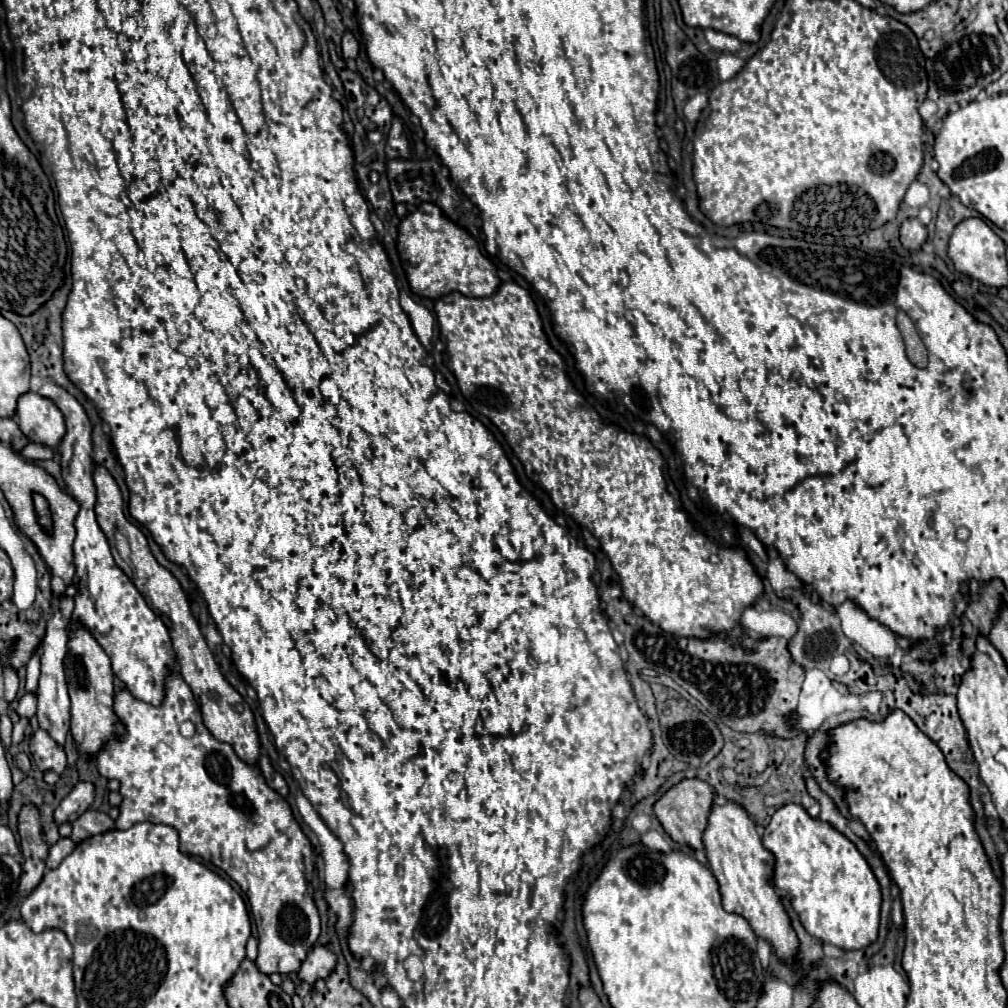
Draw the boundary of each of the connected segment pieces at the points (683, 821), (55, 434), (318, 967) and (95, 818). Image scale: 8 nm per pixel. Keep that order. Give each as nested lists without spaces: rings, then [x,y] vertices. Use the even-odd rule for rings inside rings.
[[[685,779],[679,785],[671,787],[657,803],[655,803],[655,815],[667,835],[679,843],[679,845],[689,845],[695,851],[703,851],[703,831],[707,827],[707,819],[711,813],[715,801],[715,789],[699,779]]]
[[[29,391],[19,397],[17,419],[21,431],[31,443],[41,443],[53,449],[57,455],[57,447],[65,435],[65,423],[61,411],[53,401]]]
[[[313,947],[307,953],[307,959],[301,963],[297,977],[305,983],[315,983],[317,979],[325,979],[337,963],[335,953],[331,953],[327,947]]]
[[[85,811],[75,823],[73,823],[73,833],[71,833],[71,841],[81,843],[83,839],[91,837],[91,835],[99,835],[105,833],[109,829],[115,827],[115,821],[111,821],[109,815],[101,813],[101,811]]]

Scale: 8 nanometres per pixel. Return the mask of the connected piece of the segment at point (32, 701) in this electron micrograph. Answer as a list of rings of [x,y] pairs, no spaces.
[[[27,693],[27,695],[21,697],[21,701],[19,701],[19,705],[17,705],[15,711],[17,711],[21,717],[31,719],[31,717],[35,717],[35,709],[37,709],[37,699],[35,699],[35,695]]]

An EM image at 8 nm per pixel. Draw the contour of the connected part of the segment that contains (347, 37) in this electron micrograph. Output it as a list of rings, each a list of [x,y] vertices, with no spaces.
[[[347,31],[343,35],[343,57],[346,59],[356,59],[359,55],[360,43],[355,39],[355,35],[351,31]]]

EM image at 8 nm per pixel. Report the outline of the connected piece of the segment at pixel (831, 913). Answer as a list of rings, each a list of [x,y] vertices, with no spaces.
[[[789,803],[765,827],[763,845],[775,855],[773,885],[787,891],[809,935],[845,951],[877,941],[881,889],[871,867],[845,835],[825,821],[811,819],[801,805]]]

